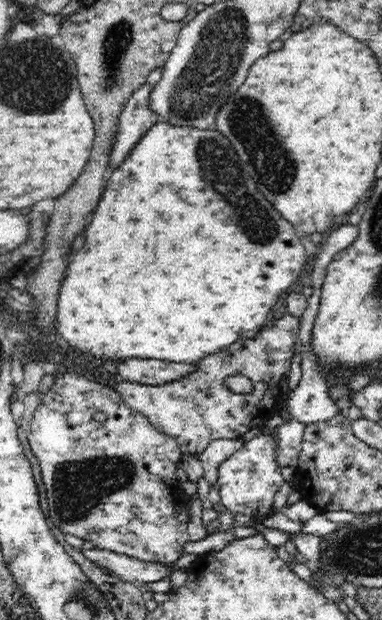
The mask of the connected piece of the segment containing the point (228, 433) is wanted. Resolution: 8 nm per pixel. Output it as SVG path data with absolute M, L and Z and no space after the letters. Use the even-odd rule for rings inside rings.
M285 314L275 325L261 328L253 338L244 337L230 344L225 350L217 352L195 363L196 372L166 384L146 385L126 380L116 384L115 389L121 394L125 403L135 411L141 412L148 422L160 432L171 436L180 447L183 454L200 453L213 440L240 439L248 430L266 425L269 418L278 411L279 402L285 394L280 385L282 374L287 374L294 358L294 346L299 340L300 319L297 316ZM242 374L250 378L254 389L250 393L234 393L224 384L227 376Z

